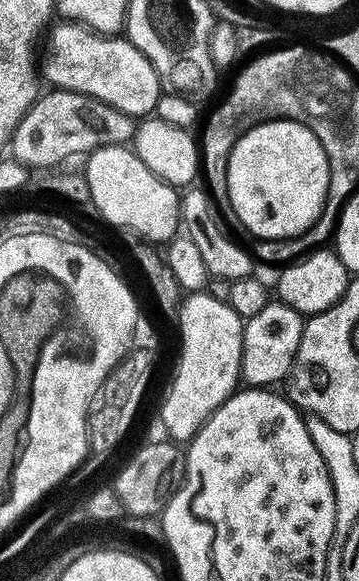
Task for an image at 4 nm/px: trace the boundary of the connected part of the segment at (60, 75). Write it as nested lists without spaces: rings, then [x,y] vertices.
[[[57,23],[46,32],[41,47],[41,79],[44,84],[51,83],[47,85],[60,91],[92,95],[132,117],[147,117],[154,112],[161,94],[158,74],[130,40],[114,35],[96,35],[82,23]]]

